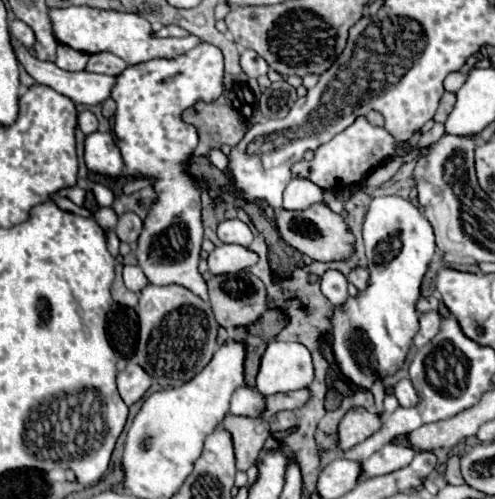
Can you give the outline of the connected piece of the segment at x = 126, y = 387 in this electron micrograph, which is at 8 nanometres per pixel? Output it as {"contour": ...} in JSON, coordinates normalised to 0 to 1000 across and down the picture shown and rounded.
{"contour":[[[259,723],[255,739],[246,747],[238,747],[234,768],[238,768],[242,796],[255,804],[255,812],[267,812],[279,800],[287,800],[291,788],[307,772],[303,752],[279,727],[271,727],[271,723]]]}

